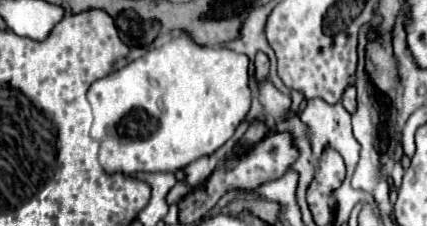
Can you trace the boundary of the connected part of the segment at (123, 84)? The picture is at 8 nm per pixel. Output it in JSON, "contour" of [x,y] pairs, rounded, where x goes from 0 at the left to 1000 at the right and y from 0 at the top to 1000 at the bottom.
{"contour":[[[419,146],[405,181],[372,217],[344,226],[335,252],[307,270],[297,296],[222,358],[204,438],[218,473],[213,606],[237,624],[232,712],[251,765],[326,765],[326,757],[396,757],[410,765],[447,712],[494,686],[513,659],[574,527],[588,465],[583,403],[583,261],[578,243],[546,235],[527,208],[466,208],[447,190],[438,146]]]}

